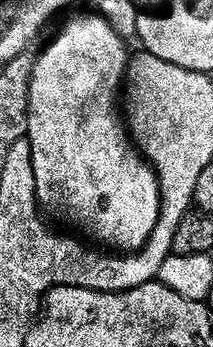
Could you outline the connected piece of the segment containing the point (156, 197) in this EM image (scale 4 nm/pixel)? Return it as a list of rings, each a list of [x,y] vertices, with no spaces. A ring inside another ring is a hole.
[[[104,17],[74,18],[49,43],[44,54],[35,58],[26,134],[34,163],[36,200],[41,210],[53,222],[65,221],[81,229],[85,238],[93,237],[88,239],[101,241],[96,243],[124,255],[144,248],[160,218],[160,181],[156,170],[142,159],[122,116],[122,86],[130,60],[127,47],[126,41],[114,33]]]

